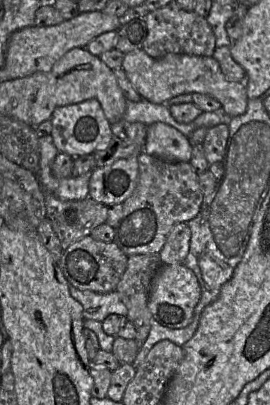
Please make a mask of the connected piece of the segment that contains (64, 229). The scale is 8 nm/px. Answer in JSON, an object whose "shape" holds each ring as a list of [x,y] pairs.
{"shape":[[[45,193],[44,202],[46,218],[51,222],[63,251],[106,223],[108,207],[90,196],[84,200],[64,201]]]}

